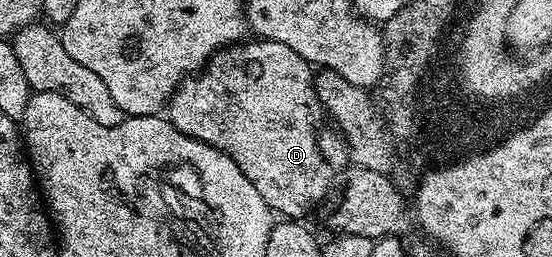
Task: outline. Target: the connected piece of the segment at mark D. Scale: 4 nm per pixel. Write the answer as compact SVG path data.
M251 38L246 42L240 42L219 49L219 51L203 65L200 71L188 76L187 79L176 88L170 100L167 101L165 116L166 119L170 120L174 128L181 130L181 134L185 134L194 140L205 142L209 146L213 146L218 152L224 152L226 156L233 158L233 162L237 162L241 174L245 174L245 178L249 182L253 182L253 186L257 186L257 194L261 194L261 198L265 198L265 202L271 207L272 213L279 215L280 212L280 217L283 218L303 218L303 215L305 215L310 208L317 207L318 204L326 198L327 191L330 190L331 183L335 180L335 172L341 171L340 173L342 173L349 164L349 149L344 143L343 137L332 131L328 121L325 119L324 108L319 103L316 77L313 73L311 74L311 72L313 72L312 65L308 64L305 58L301 58L293 50L289 50L289 46L285 46L276 40Z

